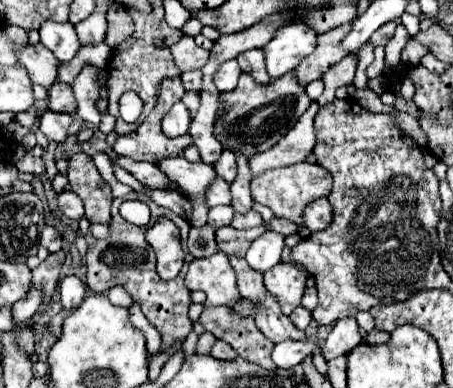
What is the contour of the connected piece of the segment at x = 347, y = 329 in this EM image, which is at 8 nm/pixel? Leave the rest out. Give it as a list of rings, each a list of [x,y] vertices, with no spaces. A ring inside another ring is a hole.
[[[347,317],[331,327],[321,353],[325,361],[329,361],[335,359],[337,355],[345,355],[349,349],[353,349],[359,343],[361,343],[361,335],[357,331],[357,321],[355,317]]]

